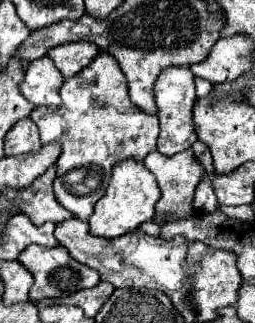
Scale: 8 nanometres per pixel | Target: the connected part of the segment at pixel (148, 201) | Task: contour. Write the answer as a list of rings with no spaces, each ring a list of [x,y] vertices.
[[[127,159],[121,161],[119,165],[115,165],[109,187],[105,191],[105,195],[97,201],[93,215],[89,217],[89,227],[93,235],[99,237],[121,237],[129,231],[135,231],[143,221],[149,221],[155,213],[155,203],[161,197],[161,189],[155,181],[155,177],[151,177],[151,171],[143,165],[143,161],[135,161],[135,159]]]

